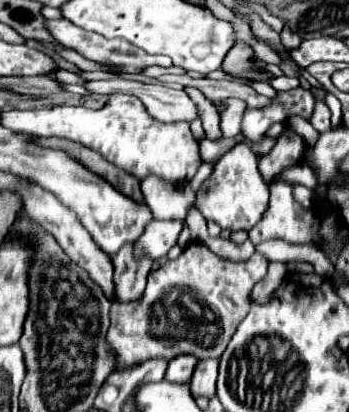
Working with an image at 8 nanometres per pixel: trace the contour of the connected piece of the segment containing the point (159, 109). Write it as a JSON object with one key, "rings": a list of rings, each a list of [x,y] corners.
{"rings":[[[121,76],[109,78],[109,80],[91,80],[85,82],[87,92],[91,94],[133,94],[137,96],[147,112],[157,118],[159,122],[193,122],[199,118],[195,102],[183,92],[183,90],[173,90],[165,88],[163,84],[143,84],[135,80],[127,80]]]}

